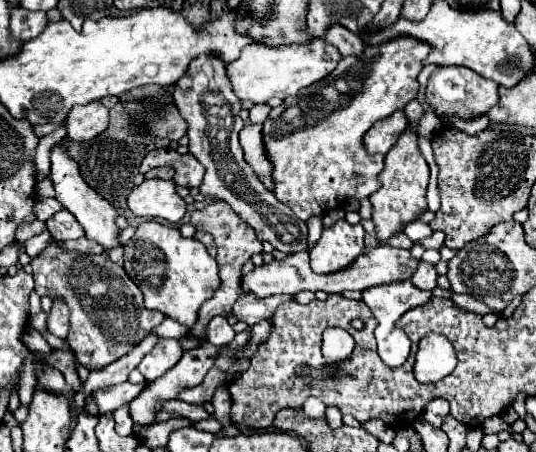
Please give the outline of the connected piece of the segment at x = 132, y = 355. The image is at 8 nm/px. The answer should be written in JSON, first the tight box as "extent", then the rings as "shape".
{"extent":[83,334,157,416],"shape":[[[149,334],[141,344],[137,344],[137,348],[133,348],[129,354],[125,354],[121,360],[117,360],[113,366],[105,366],[103,370],[97,370],[97,372],[91,372],[87,382],[83,384],[83,392],[85,392],[85,406],[83,410],[93,416],[99,416],[99,410],[97,410],[97,404],[91,402],[91,394],[99,388],[105,388],[105,386],[115,386],[115,384],[121,384],[127,380],[129,372],[139,364],[139,358],[143,358],[147,352],[150,352],[155,344],[157,344],[157,336],[155,334]]]}

